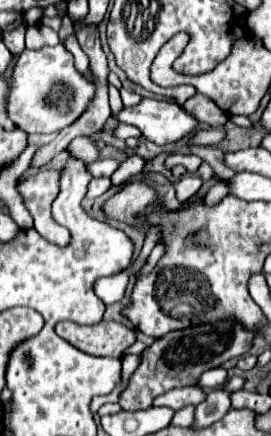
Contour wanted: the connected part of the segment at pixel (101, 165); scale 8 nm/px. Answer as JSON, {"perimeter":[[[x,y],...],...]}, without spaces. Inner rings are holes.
{"perimeter":[[[100,159],[92,165],[88,165],[88,169],[94,177],[110,177],[118,167],[120,167],[120,161],[116,161],[116,159]]]}

